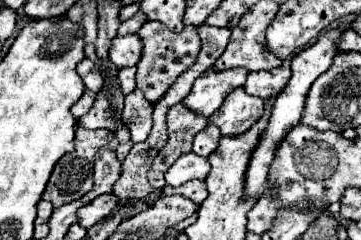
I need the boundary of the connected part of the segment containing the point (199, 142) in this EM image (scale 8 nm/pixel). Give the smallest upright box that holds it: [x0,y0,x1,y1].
[194,122,222,156]

